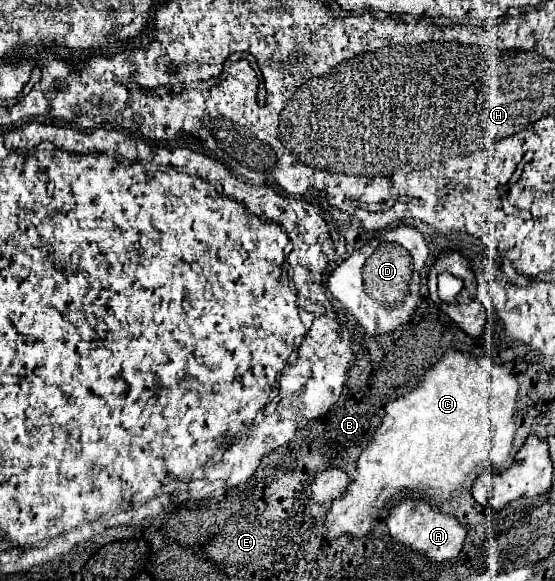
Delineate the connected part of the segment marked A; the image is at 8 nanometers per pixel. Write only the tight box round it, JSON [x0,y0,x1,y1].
[385,498,465,562]

